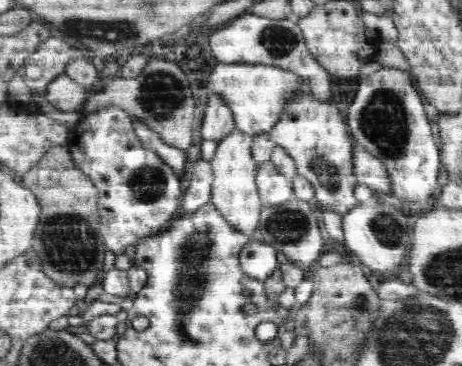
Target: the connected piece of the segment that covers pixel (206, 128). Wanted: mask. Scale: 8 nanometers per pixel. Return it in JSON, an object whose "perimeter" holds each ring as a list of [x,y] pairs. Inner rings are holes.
{"perimeter":[[[210,93],[202,121],[202,138],[218,142],[230,135],[234,129],[236,129],[236,122],[228,103],[220,100],[218,94]]]}

